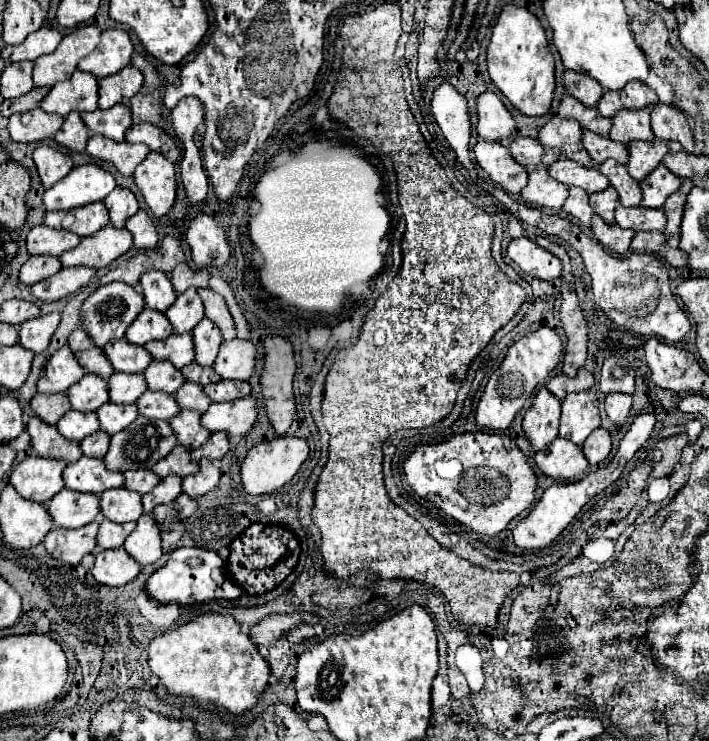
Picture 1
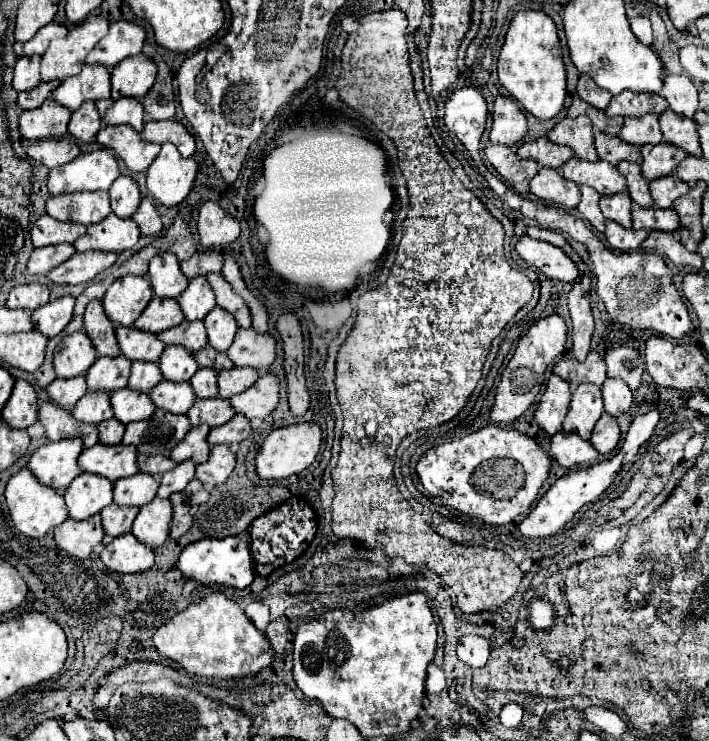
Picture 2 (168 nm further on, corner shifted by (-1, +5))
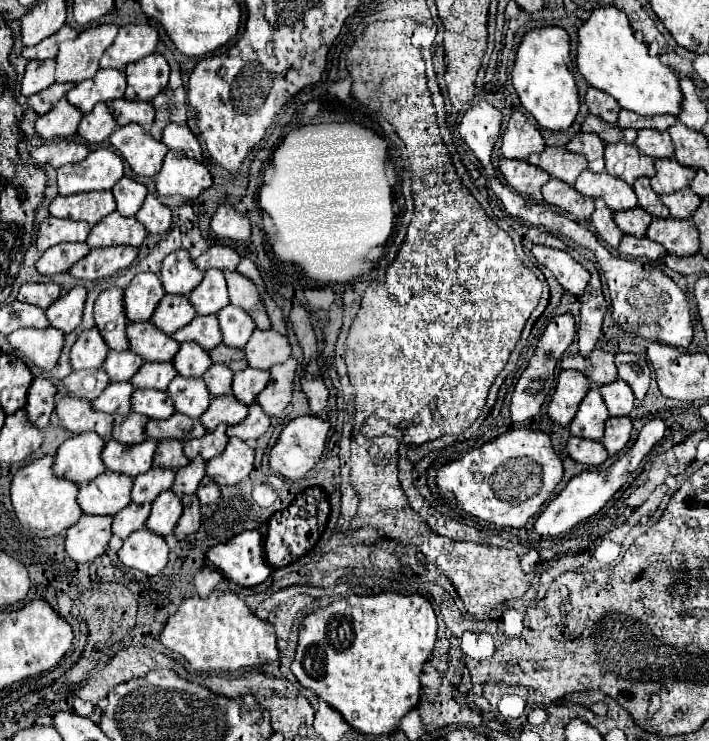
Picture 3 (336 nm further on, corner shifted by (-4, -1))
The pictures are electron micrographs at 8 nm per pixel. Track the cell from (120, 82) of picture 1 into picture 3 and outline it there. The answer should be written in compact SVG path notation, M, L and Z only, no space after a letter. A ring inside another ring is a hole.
M150 54L134 64L126 66L126 78L128 88L124 98L126 100L146 100L150 102L154 96L158 96L170 76L170 66L162 54Z

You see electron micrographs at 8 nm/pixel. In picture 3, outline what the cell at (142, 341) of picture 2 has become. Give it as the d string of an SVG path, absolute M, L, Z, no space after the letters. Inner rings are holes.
M128 322L128 338L130 348L150 362L170 362L180 348L172 336L160 332L152 322Z

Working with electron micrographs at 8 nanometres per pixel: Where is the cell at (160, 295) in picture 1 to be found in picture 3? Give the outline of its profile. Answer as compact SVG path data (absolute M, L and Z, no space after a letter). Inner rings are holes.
M176 250L164 258L162 264L162 282L166 294L184 294L188 296L194 286L198 286L204 278L204 272L198 270L186 250Z

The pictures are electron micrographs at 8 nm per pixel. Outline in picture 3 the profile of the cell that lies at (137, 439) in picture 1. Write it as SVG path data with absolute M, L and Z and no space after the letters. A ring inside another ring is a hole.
M172 414L166 420L150 420L146 426L148 438L154 440L164 440L164 438L178 438L182 442L192 440L192 438L202 438L206 434L206 428L198 418L190 418L186 414Z

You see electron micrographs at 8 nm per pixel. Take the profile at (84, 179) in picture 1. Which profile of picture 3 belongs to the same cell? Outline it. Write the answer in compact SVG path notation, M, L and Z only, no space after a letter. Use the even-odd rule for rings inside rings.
M100 148L90 152L82 162L58 168L58 192L68 196L92 190L110 190L122 176L122 158L108 148Z

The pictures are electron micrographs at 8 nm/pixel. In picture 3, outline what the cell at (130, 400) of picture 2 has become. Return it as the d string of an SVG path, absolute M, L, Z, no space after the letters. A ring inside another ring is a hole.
M136 390L132 396L132 410L146 414L154 420L164 420L170 418L176 408L174 402L170 402L170 396L166 396L166 392L162 390Z

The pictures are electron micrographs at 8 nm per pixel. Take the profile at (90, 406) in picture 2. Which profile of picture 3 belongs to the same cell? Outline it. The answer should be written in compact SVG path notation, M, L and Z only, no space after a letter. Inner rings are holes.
M110 382L104 392L92 402L92 406L100 412L108 412L108 414L130 414L130 396L134 392L134 386L130 382L126 384L114 384Z

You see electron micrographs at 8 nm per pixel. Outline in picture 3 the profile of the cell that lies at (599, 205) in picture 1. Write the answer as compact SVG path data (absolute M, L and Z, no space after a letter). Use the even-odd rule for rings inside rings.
M634 208L628 212L616 212L614 220L624 234L646 236L646 228L650 226L652 216L648 212L642 212L642 208Z

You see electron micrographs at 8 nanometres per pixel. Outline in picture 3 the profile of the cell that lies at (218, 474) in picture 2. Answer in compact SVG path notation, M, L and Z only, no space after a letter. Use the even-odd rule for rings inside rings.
M230 438L226 450L206 462L206 474L218 484L238 484L254 468L254 446L240 438Z

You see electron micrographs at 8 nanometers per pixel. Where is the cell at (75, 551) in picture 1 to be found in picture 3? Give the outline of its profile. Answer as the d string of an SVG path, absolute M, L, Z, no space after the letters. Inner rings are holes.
M82 514L66 534L66 552L76 562L92 562L102 556L108 548L112 516L90 516Z

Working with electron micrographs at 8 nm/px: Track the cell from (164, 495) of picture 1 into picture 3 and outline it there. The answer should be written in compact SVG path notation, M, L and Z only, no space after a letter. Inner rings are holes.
M196 456L188 466L180 468L176 472L176 480L174 480L174 492L184 496L184 494L196 494L198 484L202 482L206 474L206 462L202 460L202 456Z

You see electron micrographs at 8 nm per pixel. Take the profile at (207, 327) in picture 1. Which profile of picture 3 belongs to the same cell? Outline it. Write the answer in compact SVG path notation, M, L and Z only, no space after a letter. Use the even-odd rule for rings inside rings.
M232 304L222 308L222 312L218 312L218 320L220 320L224 344L234 348L244 348L244 344L248 342L250 334L256 328L250 314L246 314L246 310L242 308L234 308Z

